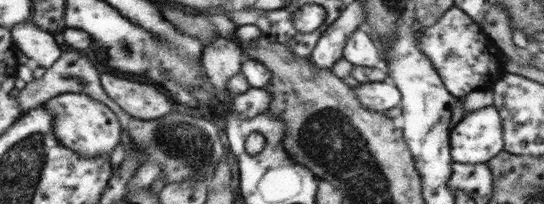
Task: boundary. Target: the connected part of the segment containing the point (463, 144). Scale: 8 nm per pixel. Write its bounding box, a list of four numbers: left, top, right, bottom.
[450,105,504,163]

